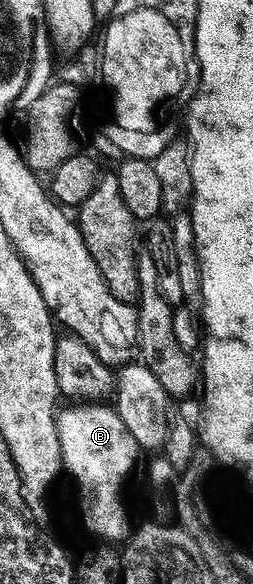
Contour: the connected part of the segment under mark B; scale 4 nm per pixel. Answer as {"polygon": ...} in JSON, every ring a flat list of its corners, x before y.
{"polygon":[[87,403,69,406,65,410,62,408,56,416,62,464,66,472,72,474,75,483,83,481,93,489,93,493,111,497,115,491,115,471,125,471,131,475,136,470,138,457,141,457,140,447,112,406]]}

